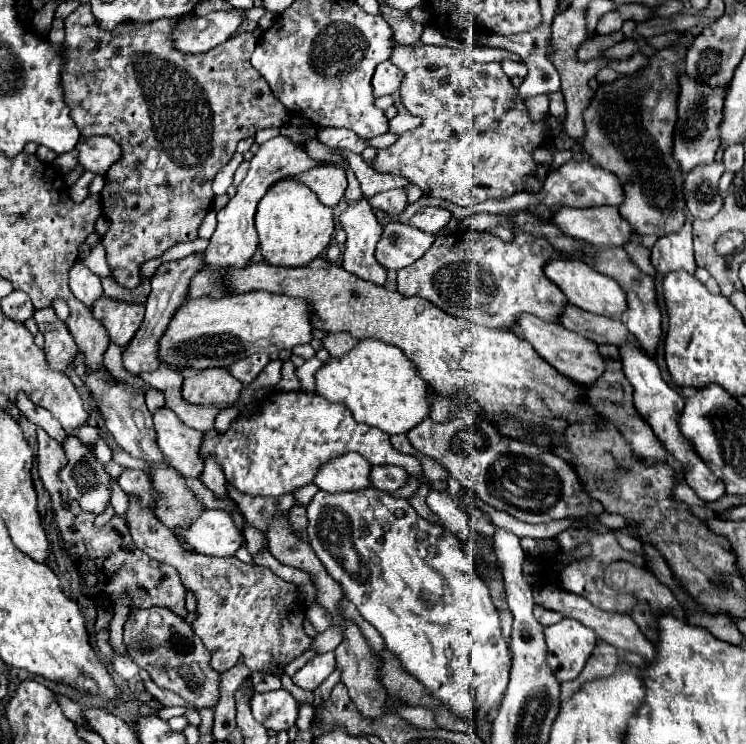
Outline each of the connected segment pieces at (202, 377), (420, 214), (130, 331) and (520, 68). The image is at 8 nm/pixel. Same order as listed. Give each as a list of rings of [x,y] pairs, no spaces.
[[[228,368],[200,370],[184,378],[184,398],[192,404],[220,404],[234,406],[242,382],[238,382]]]
[[[424,206],[410,218],[408,224],[418,226],[424,232],[436,234],[440,228],[444,228],[450,222],[450,218],[452,218],[452,212],[442,206]]]
[[[102,294],[102,298],[98,298],[98,302],[92,306],[92,314],[106,326],[114,344],[126,346],[140,328],[144,318],[144,304],[116,300]]]
[[[504,60],[502,62],[502,68],[504,68],[504,72],[512,78],[512,76],[526,76],[528,72],[526,72],[526,64],[524,62],[514,62],[514,60]]]

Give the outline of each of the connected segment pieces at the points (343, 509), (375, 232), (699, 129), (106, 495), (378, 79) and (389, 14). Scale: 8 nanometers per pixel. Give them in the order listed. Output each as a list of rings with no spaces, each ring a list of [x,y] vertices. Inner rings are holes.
[[[366,488],[366,490],[360,490],[360,492],[338,492],[338,494],[328,494],[328,492],[320,490],[308,504],[308,520],[310,520],[308,542],[310,542],[312,550],[316,552],[316,556],[320,558],[324,568],[328,570],[328,574],[342,586],[344,596],[350,598],[356,604],[362,618],[366,622],[370,622],[382,634],[386,648],[396,658],[400,658],[402,666],[406,666],[406,670],[410,670],[410,674],[414,674],[414,678],[418,678],[418,682],[422,682],[422,686],[426,686],[426,690],[430,690],[434,694],[434,698],[438,698],[438,702],[442,702],[442,706],[446,710],[450,710],[454,716],[462,718],[464,722],[470,721],[470,716],[474,716],[478,709],[486,712],[486,714],[494,712],[500,706],[502,694],[506,690],[512,658],[510,658],[508,644],[504,642],[502,632],[500,632],[500,618],[498,618],[498,610],[496,610],[496,606],[490,598],[490,590],[482,582],[478,572],[474,570],[472,560],[462,552],[460,540],[450,530],[442,528],[440,524],[430,524],[428,520],[420,518],[404,498],[392,498],[388,492],[382,492],[378,488]],[[356,502],[366,502],[366,506],[358,508]]]
[[[360,198],[356,204],[350,204],[344,214],[340,214],[340,224],[346,232],[346,244],[344,244],[344,252],[342,252],[342,260],[344,260],[344,268],[352,274],[356,274],[358,278],[364,278],[364,280],[370,280],[370,282],[376,282],[376,284],[384,284],[386,280],[386,270],[376,262],[374,258],[374,248],[376,248],[376,242],[380,240],[380,234],[382,234],[382,226],[378,224],[376,220],[376,214],[368,202],[368,198]]]
[[[686,74],[680,76],[680,96],[678,96],[678,122],[674,128],[674,148],[672,154],[680,162],[680,172],[688,174],[696,166],[712,164],[720,134],[718,126],[722,122],[722,106],[724,106],[724,90],[710,90],[708,86],[700,86],[692,78],[686,78]]]
[[[66,436],[66,442],[64,442],[64,450],[66,450],[66,456],[68,456],[68,462],[66,466],[58,472],[58,476],[62,478],[70,498],[74,498],[82,510],[86,512],[92,512],[92,514],[102,514],[106,512],[106,508],[110,508],[110,474],[104,470],[104,464],[100,464],[96,460],[96,454],[94,454],[94,448],[86,446],[82,440],[78,440],[76,436]]]
[[[382,62],[376,66],[376,72],[372,76],[372,90],[374,96],[392,96],[398,94],[400,84],[402,84],[402,70],[398,70],[398,66],[394,66],[392,62]]]
[[[380,2],[379,6],[382,14],[384,14],[384,18],[390,22],[392,32],[394,32],[394,38],[396,38],[398,44],[402,44],[402,46],[412,46],[412,44],[418,42],[420,32],[422,32],[424,26],[414,24],[406,12],[392,10],[392,8],[388,8],[388,6],[382,4],[382,2]]]

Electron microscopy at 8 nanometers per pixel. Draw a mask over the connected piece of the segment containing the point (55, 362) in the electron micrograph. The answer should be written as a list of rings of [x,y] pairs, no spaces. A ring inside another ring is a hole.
[[[54,308],[36,310],[34,320],[46,340],[44,352],[46,352],[46,358],[50,360],[48,364],[60,372],[66,372],[68,368],[72,368],[72,356],[76,354],[76,342],[72,334],[66,330],[66,324],[58,320]]]

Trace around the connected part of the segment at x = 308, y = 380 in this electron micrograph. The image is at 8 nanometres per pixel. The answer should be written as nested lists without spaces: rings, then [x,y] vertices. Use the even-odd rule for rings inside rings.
[[[314,356],[310,360],[306,360],[300,368],[296,368],[296,378],[302,384],[302,390],[306,392],[314,392],[314,372],[322,366],[322,362]]]

